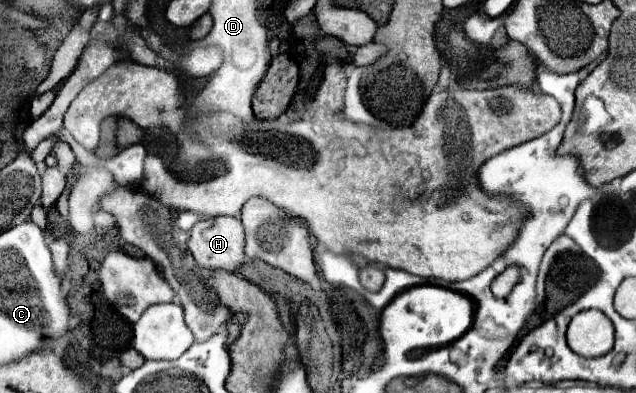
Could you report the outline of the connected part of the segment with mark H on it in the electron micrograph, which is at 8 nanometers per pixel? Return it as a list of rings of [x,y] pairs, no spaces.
[[[211,217],[191,229],[189,249],[205,269],[237,271],[243,261],[245,233],[237,217]]]

